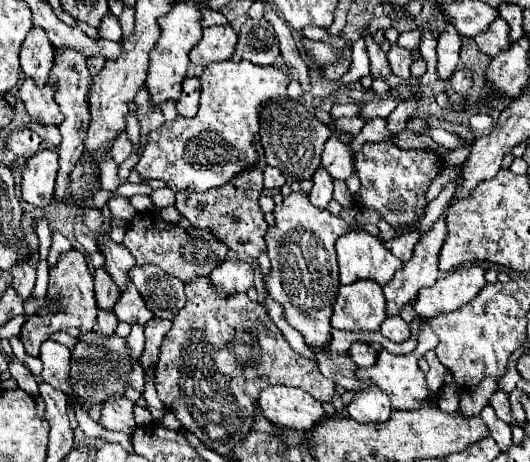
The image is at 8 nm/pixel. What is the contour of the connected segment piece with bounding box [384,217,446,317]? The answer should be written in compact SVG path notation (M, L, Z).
M444 217L416 243L414 247L414 257L404 265L402 271L398 271L392 281L388 281L384 285L384 297L386 297L386 317L392 317L392 315L400 315L402 307L412 303L418 295L418 289L420 287L430 287L438 281L438 253L442 249L442 243L446 239L446 223L444 223Z

